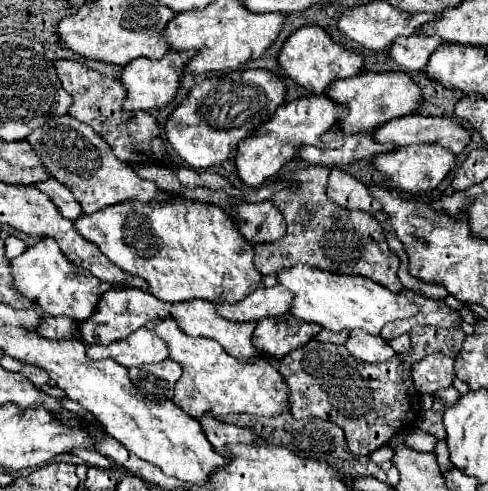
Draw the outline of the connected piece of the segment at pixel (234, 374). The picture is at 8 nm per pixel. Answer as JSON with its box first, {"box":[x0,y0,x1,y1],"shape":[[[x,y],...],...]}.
{"box":[150,319,288,421],"shape":[[[170,319],[162,323],[150,323],[152,331],[158,331],[166,339],[170,349],[170,359],[176,361],[184,373],[176,381],[172,403],[186,411],[192,419],[200,421],[204,415],[220,419],[226,413],[248,413],[256,417],[278,417],[288,409],[288,387],[284,377],[268,361],[258,359],[254,363],[242,363],[226,355],[220,343],[214,339],[194,339],[182,335]]]}

